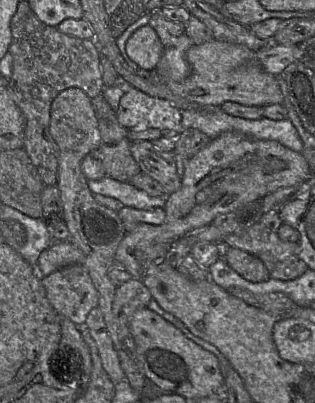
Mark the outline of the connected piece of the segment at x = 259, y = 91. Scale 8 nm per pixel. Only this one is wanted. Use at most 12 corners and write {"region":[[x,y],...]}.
{"region":[[212,38],[189,48],[190,76],[165,79],[201,106],[284,102],[256,51]]}

